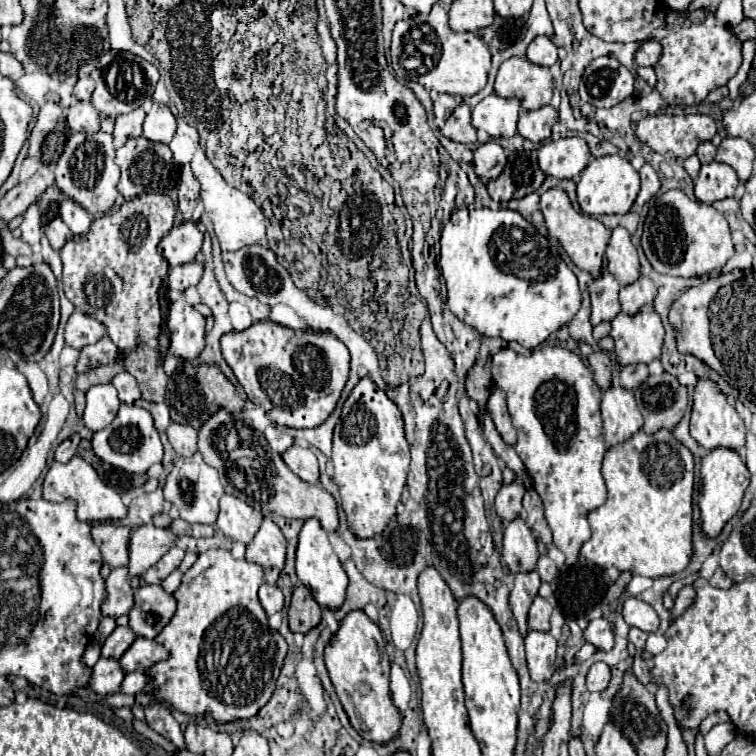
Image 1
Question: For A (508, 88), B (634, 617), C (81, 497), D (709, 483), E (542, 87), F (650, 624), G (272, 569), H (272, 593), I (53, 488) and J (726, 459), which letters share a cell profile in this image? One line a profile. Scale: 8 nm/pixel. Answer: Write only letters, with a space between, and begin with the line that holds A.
A E
B F
C I
D J
G
H

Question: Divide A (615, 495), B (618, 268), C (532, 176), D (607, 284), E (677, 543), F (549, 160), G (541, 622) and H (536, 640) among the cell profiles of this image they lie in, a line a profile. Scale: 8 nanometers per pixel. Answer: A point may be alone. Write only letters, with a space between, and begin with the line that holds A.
A E
B
C
D
F
G
H

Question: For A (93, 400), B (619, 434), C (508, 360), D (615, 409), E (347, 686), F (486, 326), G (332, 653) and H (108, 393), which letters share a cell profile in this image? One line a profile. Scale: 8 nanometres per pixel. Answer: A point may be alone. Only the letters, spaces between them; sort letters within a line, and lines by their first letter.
A H
B D
C
E G
F

